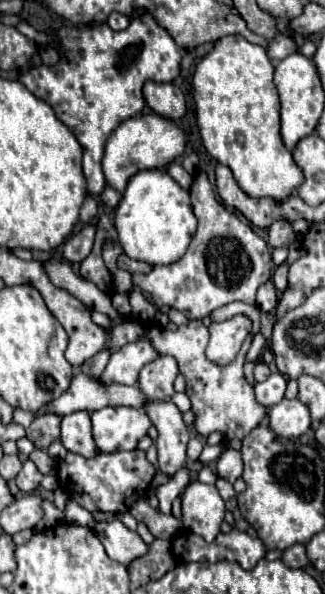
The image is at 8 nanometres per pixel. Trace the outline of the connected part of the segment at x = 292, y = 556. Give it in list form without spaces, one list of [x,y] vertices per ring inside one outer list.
[[[296,543],[296,545],[288,547],[288,549],[282,553],[282,561],[284,561],[288,567],[306,567],[306,565],[308,565],[308,557],[306,557],[304,545],[302,545],[302,543]]]

